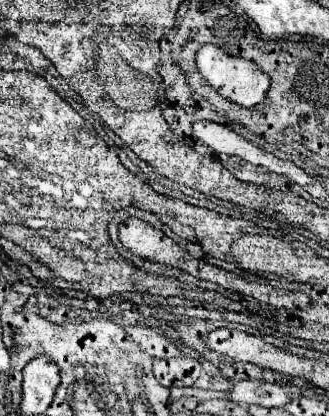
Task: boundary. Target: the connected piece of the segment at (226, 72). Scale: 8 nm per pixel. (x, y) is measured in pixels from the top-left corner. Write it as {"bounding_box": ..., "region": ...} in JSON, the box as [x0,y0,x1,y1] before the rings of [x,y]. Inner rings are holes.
{"bounding_box":[197,44,271,108],"region":[[[205,44],[197,52],[197,68],[203,74],[203,78],[213,88],[217,88],[217,92],[221,92],[225,98],[229,98],[231,102],[237,102],[245,108],[259,104],[265,98],[265,94],[271,86],[269,74],[265,74],[253,60],[247,60],[247,58],[241,58],[241,56],[231,56],[215,44]]]}

